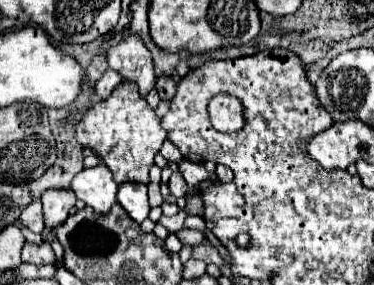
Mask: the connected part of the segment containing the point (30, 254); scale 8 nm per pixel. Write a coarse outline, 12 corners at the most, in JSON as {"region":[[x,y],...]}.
{"region":[[48,241],[24,243],[22,261],[54,263]]}

